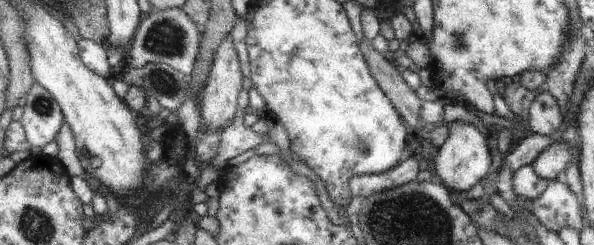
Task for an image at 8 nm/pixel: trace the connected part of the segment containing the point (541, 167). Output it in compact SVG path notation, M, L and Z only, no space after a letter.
M551 143L537 154L531 164L531 170L543 180L553 180L561 174L573 158L573 148L569 144Z

